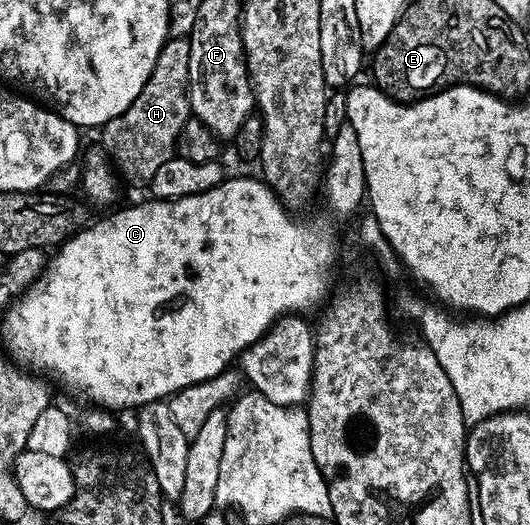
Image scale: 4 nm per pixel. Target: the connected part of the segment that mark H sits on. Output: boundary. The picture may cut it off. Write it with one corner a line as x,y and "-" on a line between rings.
186,37
168,39
166,46
162,48
161,54
158,56
149,82
142,88
142,93
130,104
129,110
121,113
117,119
111,120
102,127
101,143
116,163
116,169
126,181
129,179
135,184
146,185
165,162
174,159
177,141
191,117
190,84
188,82
190,53
191,43

